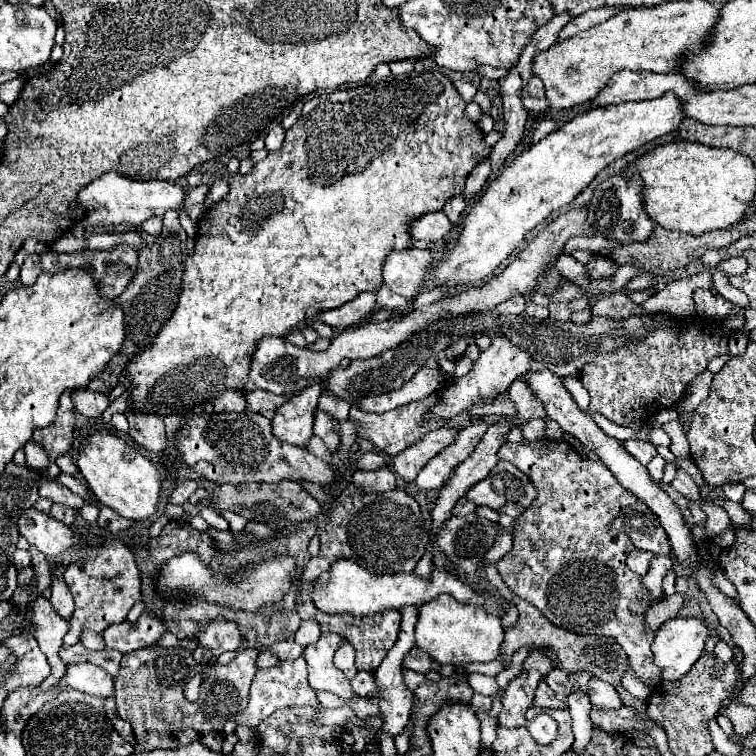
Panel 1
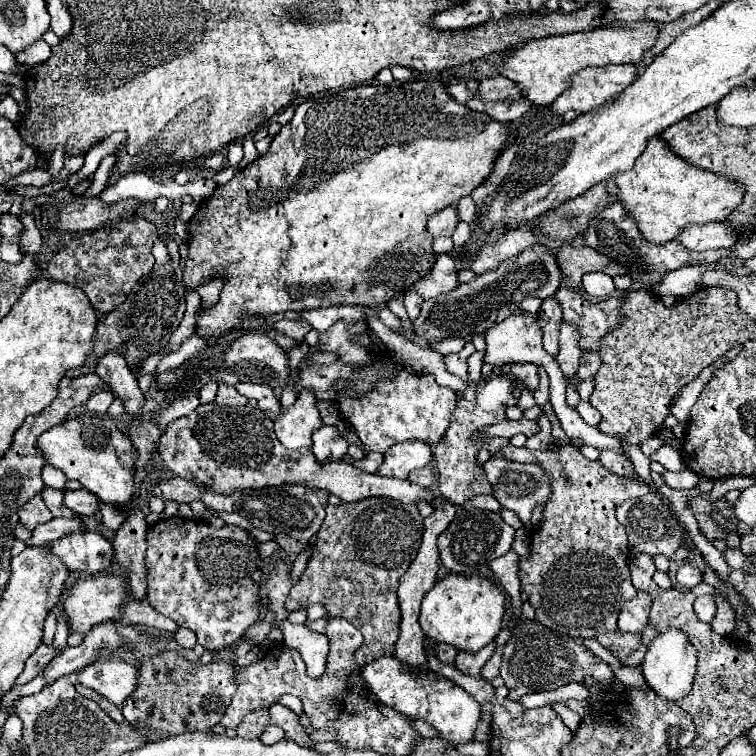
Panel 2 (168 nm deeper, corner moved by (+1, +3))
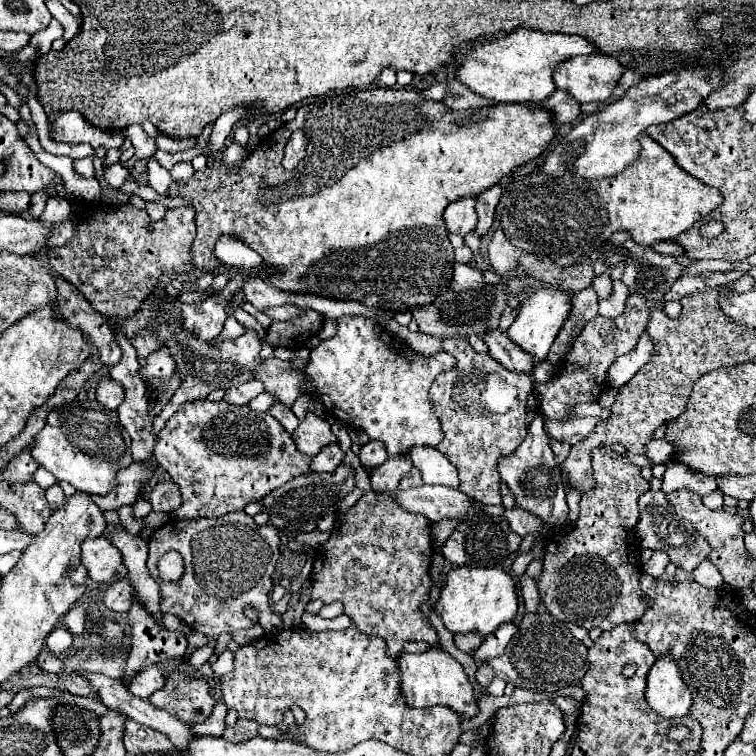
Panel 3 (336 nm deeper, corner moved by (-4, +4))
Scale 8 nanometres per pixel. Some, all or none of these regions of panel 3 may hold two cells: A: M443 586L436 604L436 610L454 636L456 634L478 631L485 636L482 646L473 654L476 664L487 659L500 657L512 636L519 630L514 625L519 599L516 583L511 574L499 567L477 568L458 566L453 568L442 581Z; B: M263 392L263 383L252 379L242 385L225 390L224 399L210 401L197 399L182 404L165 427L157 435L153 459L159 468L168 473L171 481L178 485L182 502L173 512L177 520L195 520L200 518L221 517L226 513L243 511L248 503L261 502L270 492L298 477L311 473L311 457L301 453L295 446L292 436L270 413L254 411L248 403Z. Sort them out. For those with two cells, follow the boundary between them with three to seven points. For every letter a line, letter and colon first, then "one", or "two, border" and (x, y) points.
A: two, border (513, 622), (503, 622), (485, 636)
B: two, border (222, 400), (231, 404), (247, 405)

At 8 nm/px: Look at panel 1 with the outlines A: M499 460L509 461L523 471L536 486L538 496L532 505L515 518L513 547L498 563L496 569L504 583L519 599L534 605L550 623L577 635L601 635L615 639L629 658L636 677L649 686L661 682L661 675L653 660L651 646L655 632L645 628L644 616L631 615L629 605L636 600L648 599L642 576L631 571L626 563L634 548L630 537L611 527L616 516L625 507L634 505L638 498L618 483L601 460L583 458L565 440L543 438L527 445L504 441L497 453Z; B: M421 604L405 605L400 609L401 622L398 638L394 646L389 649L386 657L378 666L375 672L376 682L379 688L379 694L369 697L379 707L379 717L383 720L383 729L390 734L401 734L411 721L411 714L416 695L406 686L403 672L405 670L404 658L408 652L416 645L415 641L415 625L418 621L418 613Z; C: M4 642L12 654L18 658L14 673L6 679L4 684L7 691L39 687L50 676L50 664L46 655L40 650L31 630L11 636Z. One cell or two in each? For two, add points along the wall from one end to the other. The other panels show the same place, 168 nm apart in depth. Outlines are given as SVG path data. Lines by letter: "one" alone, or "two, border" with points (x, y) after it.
A: one
B: one
C: one

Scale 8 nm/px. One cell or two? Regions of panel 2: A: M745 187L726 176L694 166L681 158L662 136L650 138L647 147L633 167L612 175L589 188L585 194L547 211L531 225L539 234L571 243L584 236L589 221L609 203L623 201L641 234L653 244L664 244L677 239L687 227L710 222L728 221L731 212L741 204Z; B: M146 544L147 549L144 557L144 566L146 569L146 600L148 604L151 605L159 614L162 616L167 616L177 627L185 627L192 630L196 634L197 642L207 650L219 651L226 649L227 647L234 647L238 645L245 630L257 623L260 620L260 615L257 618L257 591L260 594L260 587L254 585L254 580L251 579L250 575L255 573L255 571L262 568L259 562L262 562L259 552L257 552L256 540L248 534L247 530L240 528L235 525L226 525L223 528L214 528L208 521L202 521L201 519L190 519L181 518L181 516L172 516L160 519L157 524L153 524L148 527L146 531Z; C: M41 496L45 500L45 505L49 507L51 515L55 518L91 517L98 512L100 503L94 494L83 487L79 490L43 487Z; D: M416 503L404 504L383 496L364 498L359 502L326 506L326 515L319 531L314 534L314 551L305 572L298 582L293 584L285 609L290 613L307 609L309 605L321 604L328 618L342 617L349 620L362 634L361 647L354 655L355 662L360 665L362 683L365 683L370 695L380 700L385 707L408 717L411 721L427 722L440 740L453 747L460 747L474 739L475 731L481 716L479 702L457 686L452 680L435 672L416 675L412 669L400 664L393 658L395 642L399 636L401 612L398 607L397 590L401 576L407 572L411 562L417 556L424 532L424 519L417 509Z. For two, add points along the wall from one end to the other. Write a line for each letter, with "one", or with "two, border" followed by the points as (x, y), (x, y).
A: one
B: one
C: two, border (62, 490), (61, 495), (64, 505), (77, 515)
D: two, border (392, 655), (376, 657), (360, 667)

